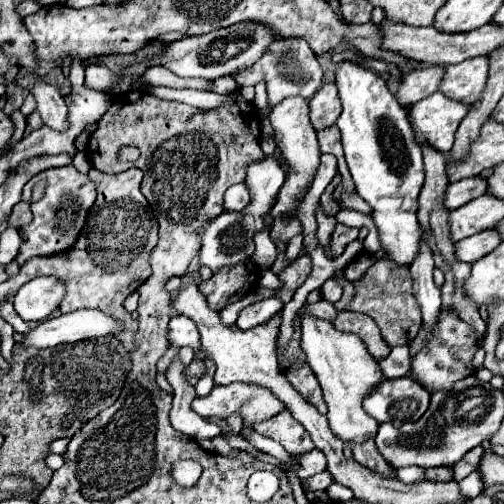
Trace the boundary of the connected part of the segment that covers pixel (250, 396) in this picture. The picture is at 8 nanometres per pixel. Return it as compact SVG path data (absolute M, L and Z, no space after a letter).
M241 382L233 386L213 386L211 394L205 398L195 398L191 402L191 408L207 418L217 416L221 420L227 420L233 414L241 414L243 428L253 428L257 422L265 422L281 410L287 410L281 400L263 386L241 386Z

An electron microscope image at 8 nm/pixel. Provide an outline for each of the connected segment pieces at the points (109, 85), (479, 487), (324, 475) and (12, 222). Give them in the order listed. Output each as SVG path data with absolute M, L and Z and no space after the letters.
M91 64L85 70L85 88L93 90L113 90L117 86L117 74L111 72L107 66L99 66L99 64Z
M479 470L473 474L469 474L467 478L463 478L461 482L459 482L459 490L463 492L463 494L467 494L467 498L475 498L475 496L479 496L481 492L483 492L483 484L481 484L481 476L479 476Z
M325 470L325 472L315 474L315 476L311 476L311 478L307 480L307 490L317 492L317 490L325 490L325 488L331 486L331 484L333 484L333 476L329 474L329 470Z
M15 205L9 216L9 227L22 228L32 222L30 205Z

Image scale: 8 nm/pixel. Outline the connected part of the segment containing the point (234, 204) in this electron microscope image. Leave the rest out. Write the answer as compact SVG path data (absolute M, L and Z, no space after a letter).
M233 184L227 192L225 192L225 210L233 210L239 212L249 204L249 190L245 184Z

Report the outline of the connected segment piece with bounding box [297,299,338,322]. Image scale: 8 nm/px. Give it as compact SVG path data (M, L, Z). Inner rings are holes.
M325 299L320 300L315 304L306 304L299 309L297 315L301 314L311 314L319 319L329 320L333 322L338 314L335 306Z

